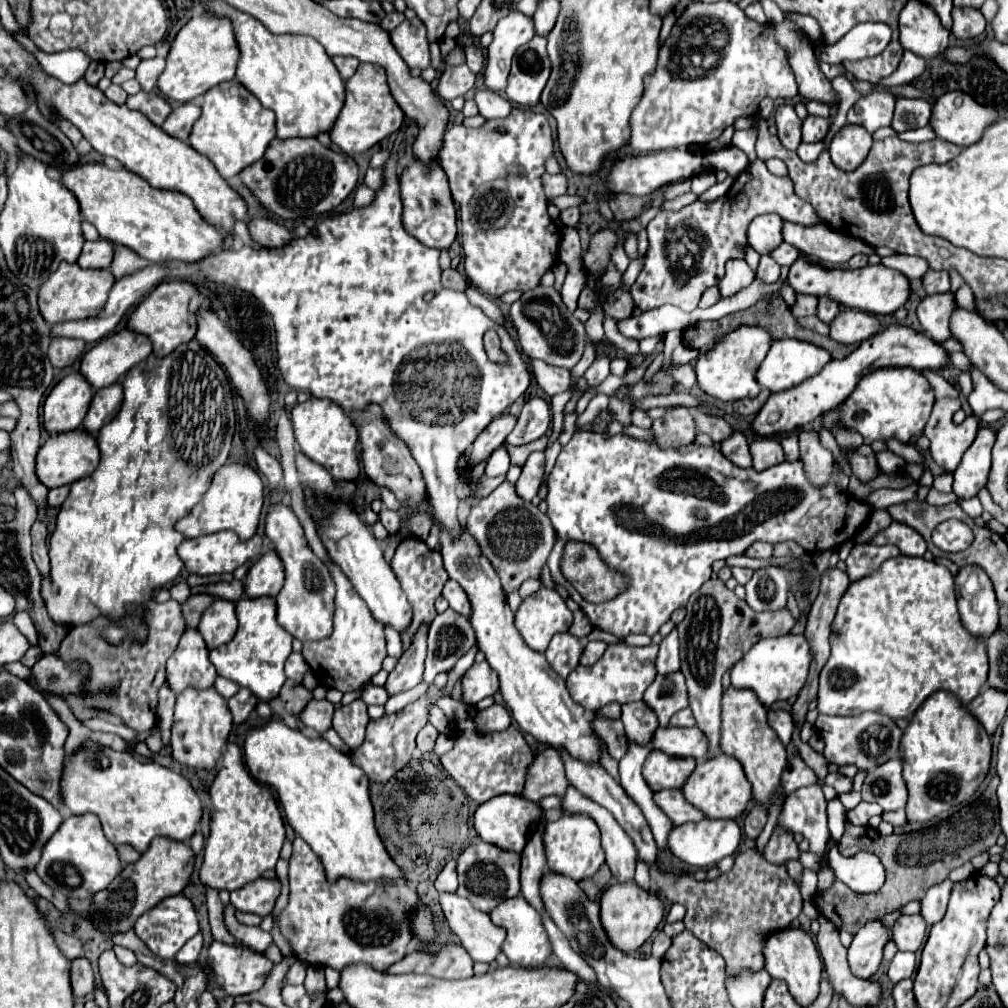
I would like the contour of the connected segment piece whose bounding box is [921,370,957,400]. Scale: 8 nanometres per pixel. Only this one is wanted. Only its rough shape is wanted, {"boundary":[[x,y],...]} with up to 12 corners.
{"boundary":[[921,370],[931,382],[937,400],[957,396],[957,390],[941,374]]}

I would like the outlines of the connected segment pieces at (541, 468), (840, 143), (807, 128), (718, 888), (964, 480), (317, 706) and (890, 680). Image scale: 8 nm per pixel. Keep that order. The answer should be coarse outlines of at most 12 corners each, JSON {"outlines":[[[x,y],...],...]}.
{"outlines":[[[533,452],[523,464],[517,494],[533,500],[545,472],[545,454]],[[847,124],[831,140],[839,170],[853,172],[867,158],[873,138]],[[803,120],[803,142],[823,142],[829,120]],[[757,848],[711,882],[663,874],[663,896],[725,960],[763,968],[763,942],[801,914],[799,886]],[[981,428],[953,472],[953,492],[967,500],[985,488],[995,432]],[[311,700],[299,714],[301,722],[317,732],[331,728],[333,704]],[[897,556],[849,586],[821,714],[967,706],[985,642],[953,574]]]}

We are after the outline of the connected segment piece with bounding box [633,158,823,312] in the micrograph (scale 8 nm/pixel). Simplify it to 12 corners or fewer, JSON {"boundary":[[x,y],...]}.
{"boundary":[[759,158],[725,198],[659,212],[635,306],[693,312],[765,212],[823,224]]}

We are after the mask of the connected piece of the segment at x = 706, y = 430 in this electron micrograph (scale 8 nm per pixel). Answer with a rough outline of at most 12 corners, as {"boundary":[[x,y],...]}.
{"boundary":[[687,408],[697,430],[721,444],[733,434],[723,418]]}

